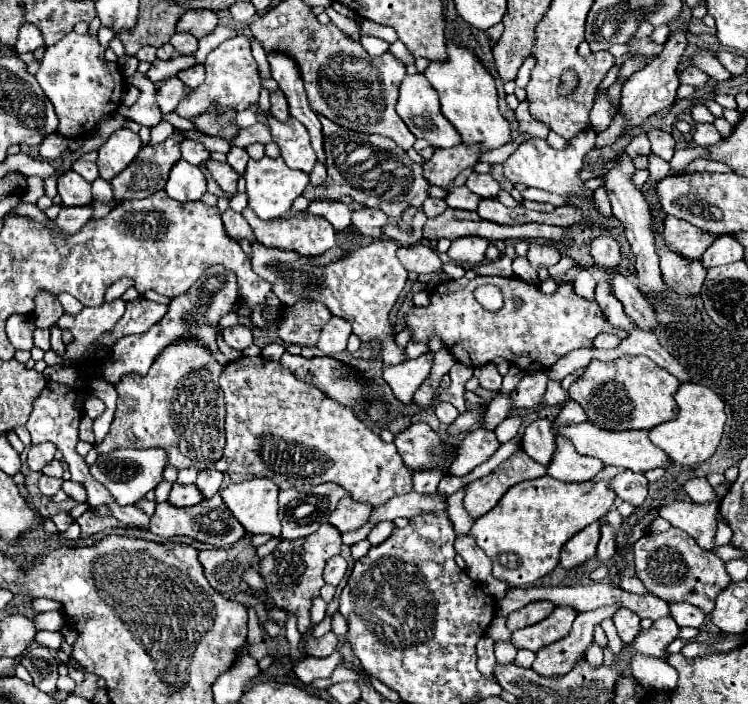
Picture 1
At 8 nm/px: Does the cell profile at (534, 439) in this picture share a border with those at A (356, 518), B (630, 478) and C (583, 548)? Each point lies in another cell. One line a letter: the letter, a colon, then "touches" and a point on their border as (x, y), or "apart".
A: apart
B: apart
C: apart

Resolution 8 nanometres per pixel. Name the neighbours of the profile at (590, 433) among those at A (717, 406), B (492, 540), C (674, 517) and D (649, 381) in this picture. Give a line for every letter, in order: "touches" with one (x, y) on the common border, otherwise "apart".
A: touches (660, 447)
B: touches (613, 465)
C: apart
D: touches (615, 431)

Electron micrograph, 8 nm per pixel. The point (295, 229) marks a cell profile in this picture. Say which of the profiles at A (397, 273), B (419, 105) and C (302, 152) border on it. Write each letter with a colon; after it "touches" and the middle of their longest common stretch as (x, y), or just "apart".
A: touches (285, 248)
B: apart
C: apart

